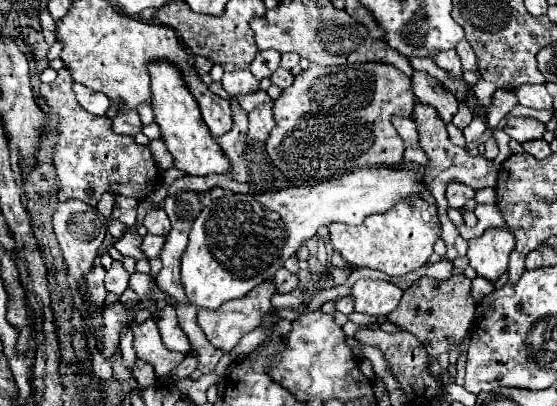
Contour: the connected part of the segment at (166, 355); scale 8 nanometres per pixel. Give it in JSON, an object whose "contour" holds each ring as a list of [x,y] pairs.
{"contour":[[[148,318],[146,322],[132,326],[132,332],[134,332],[136,356],[154,368],[158,380],[166,380],[170,372],[184,360],[184,354],[172,352],[164,346],[154,318]]]}

